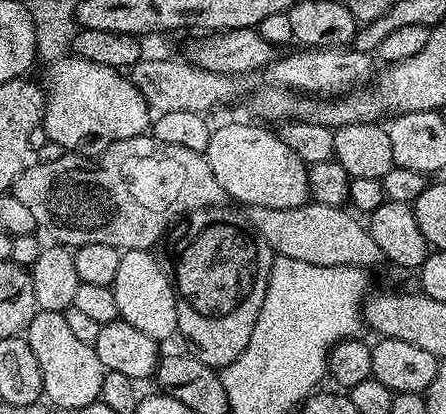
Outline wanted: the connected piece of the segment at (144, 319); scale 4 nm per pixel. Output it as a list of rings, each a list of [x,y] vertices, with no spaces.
[[[130,249],[121,253],[119,271],[113,276],[111,286],[115,295],[117,312],[120,320],[131,323],[131,327],[136,327],[138,331],[143,331],[143,335],[151,335],[159,343],[165,343],[169,336],[177,333],[177,290],[171,280],[170,274],[153,258],[152,252],[143,249]]]

